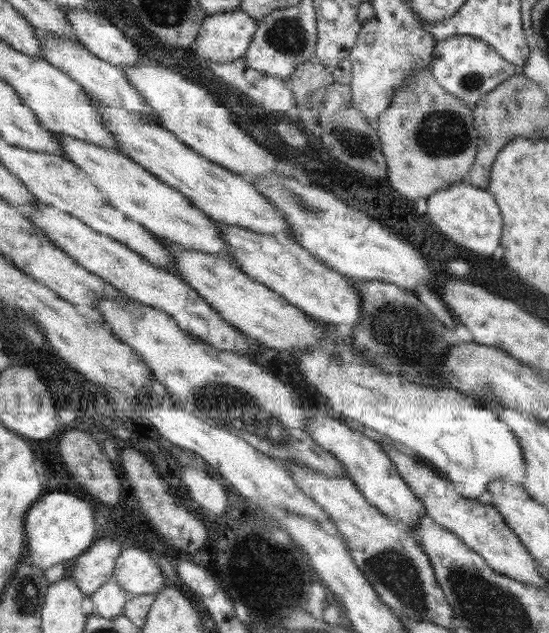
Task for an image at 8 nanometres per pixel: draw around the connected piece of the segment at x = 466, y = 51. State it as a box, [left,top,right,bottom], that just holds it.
[429,35,517,109]

